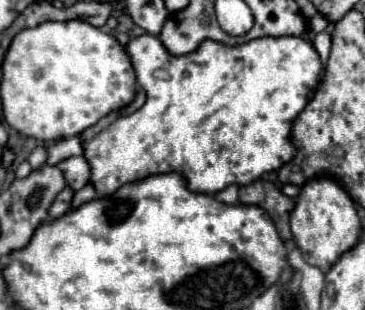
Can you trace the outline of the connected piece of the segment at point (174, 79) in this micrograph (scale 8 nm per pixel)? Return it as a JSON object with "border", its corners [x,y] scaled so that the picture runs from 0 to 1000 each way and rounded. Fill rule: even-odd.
{"border":[[[389,110],[356,129],[340,161],[367,206],[384,284],[400,297],[400,329],[384,355],[318,381],[268,439],[230,458],[230,503],[252,535],[247,581],[274,632],[301,632],[351,587],[444,555],[493,555],[515,581],[515,613],[592,626],[630,594],[674,600],[723,555],[762,548],[811,503],[800,400],[893,232],[860,135],[827,116],[718,116],[652,148],[553,129],[532,168],[477,181],[444,135],[433,142],[427,116]]]}

